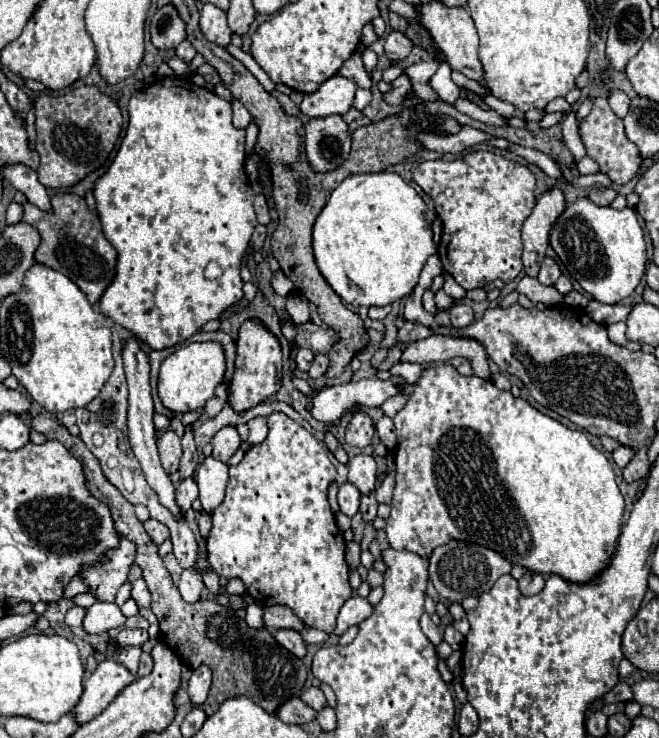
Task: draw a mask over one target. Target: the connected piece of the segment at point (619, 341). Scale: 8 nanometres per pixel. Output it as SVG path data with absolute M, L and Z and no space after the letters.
M615 322L615 324L609 324L607 326L607 332L609 332L609 340L617 346L625 346L627 344L627 338L625 338L625 322Z

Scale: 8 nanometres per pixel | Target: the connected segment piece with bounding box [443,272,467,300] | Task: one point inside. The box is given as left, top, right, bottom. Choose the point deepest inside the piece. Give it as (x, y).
(451, 287)

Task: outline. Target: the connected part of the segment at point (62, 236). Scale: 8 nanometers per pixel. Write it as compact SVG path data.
M77 194L51 196L49 212L37 208L31 202L25 202L23 210L25 210L23 222L31 224L41 236L41 244L35 250L35 262L65 274L85 292L87 300L93 306L97 306L103 290L111 284L111 280L115 276L115 262L117 262L117 252L103 236L97 214L91 212L87 208L85 200Z

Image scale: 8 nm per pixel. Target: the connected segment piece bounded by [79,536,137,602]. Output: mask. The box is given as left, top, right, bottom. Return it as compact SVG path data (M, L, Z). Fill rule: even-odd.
M121 536L119 546L105 552L107 562L85 566L79 576L89 586L89 594L93 594L99 602L113 602L117 590L127 582L135 554L135 542Z

